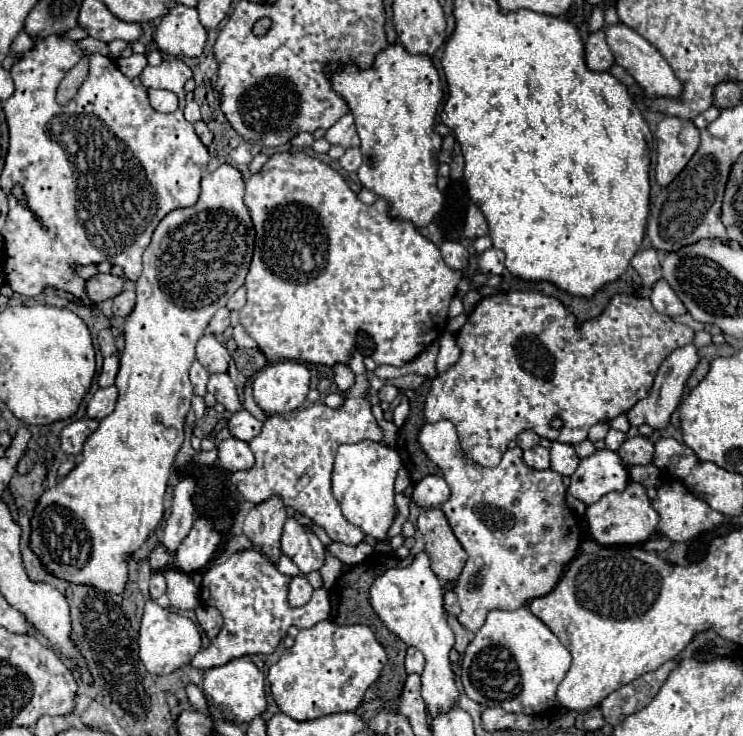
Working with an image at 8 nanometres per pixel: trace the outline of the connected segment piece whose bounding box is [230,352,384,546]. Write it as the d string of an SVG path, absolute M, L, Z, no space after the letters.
M356 352L350 358L350 368L356 376L352 388L344 392L344 402L340 408L328 408L326 404L310 404L292 414L276 414L264 422L262 432L250 442L254 452L254 466L250 470L238 470L230 476L230 482L236 484L238 492L252 504L264 502L274 494L280 494L286 506L292 506L296 512L312 518L326 534L348 546L358 546L364 542L364 532L350 524L332 496L330 490L330 470L334 464L334 454L340 444L354 444L362 440L384 442L384 430L378 426L372 416L370 402L366 400L370 382L364 368L364 356Z

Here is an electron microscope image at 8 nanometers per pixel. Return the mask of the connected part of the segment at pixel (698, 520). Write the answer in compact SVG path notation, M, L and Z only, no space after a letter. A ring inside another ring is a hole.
M668 480L658 488L658 496L652 502L652 506L656 508L656 512L660 514L660 522L658 528L664 536L668 536L672 542L688 542L692 538L696 538L702 532L714 530L722 520L724 514L714 512L710 506L706 506L706 502L694 498L684 486L680 486L678 480ZM708 508L708 510L706 510Z

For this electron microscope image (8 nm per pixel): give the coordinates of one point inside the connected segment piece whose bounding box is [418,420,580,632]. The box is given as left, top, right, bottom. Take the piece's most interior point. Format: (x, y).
(519, 541)

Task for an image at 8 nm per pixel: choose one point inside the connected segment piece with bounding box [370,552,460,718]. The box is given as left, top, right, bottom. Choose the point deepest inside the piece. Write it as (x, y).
(409, 600)

